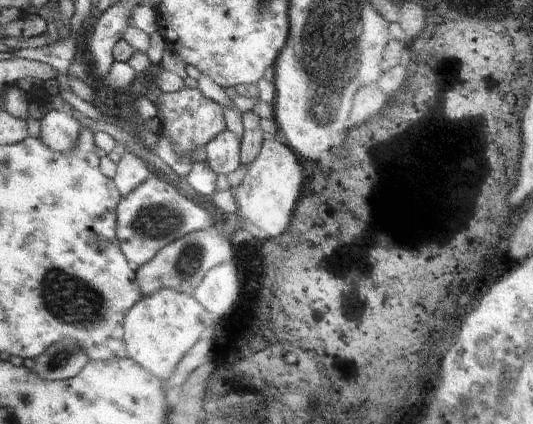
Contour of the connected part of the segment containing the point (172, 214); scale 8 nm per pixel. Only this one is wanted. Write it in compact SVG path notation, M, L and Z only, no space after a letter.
M152 176L147 182L138 186L129 196L122 197L122 202L118 206L118 235L119 246L122 247L123 254L127 260L138 268L151 262L165 248L175 240L191 234L191 232L199 232L199 230L209 230L213 228L214 220L211 214L207 212L202 203L191 200L178 189L178 186L172 186L159 177Z

